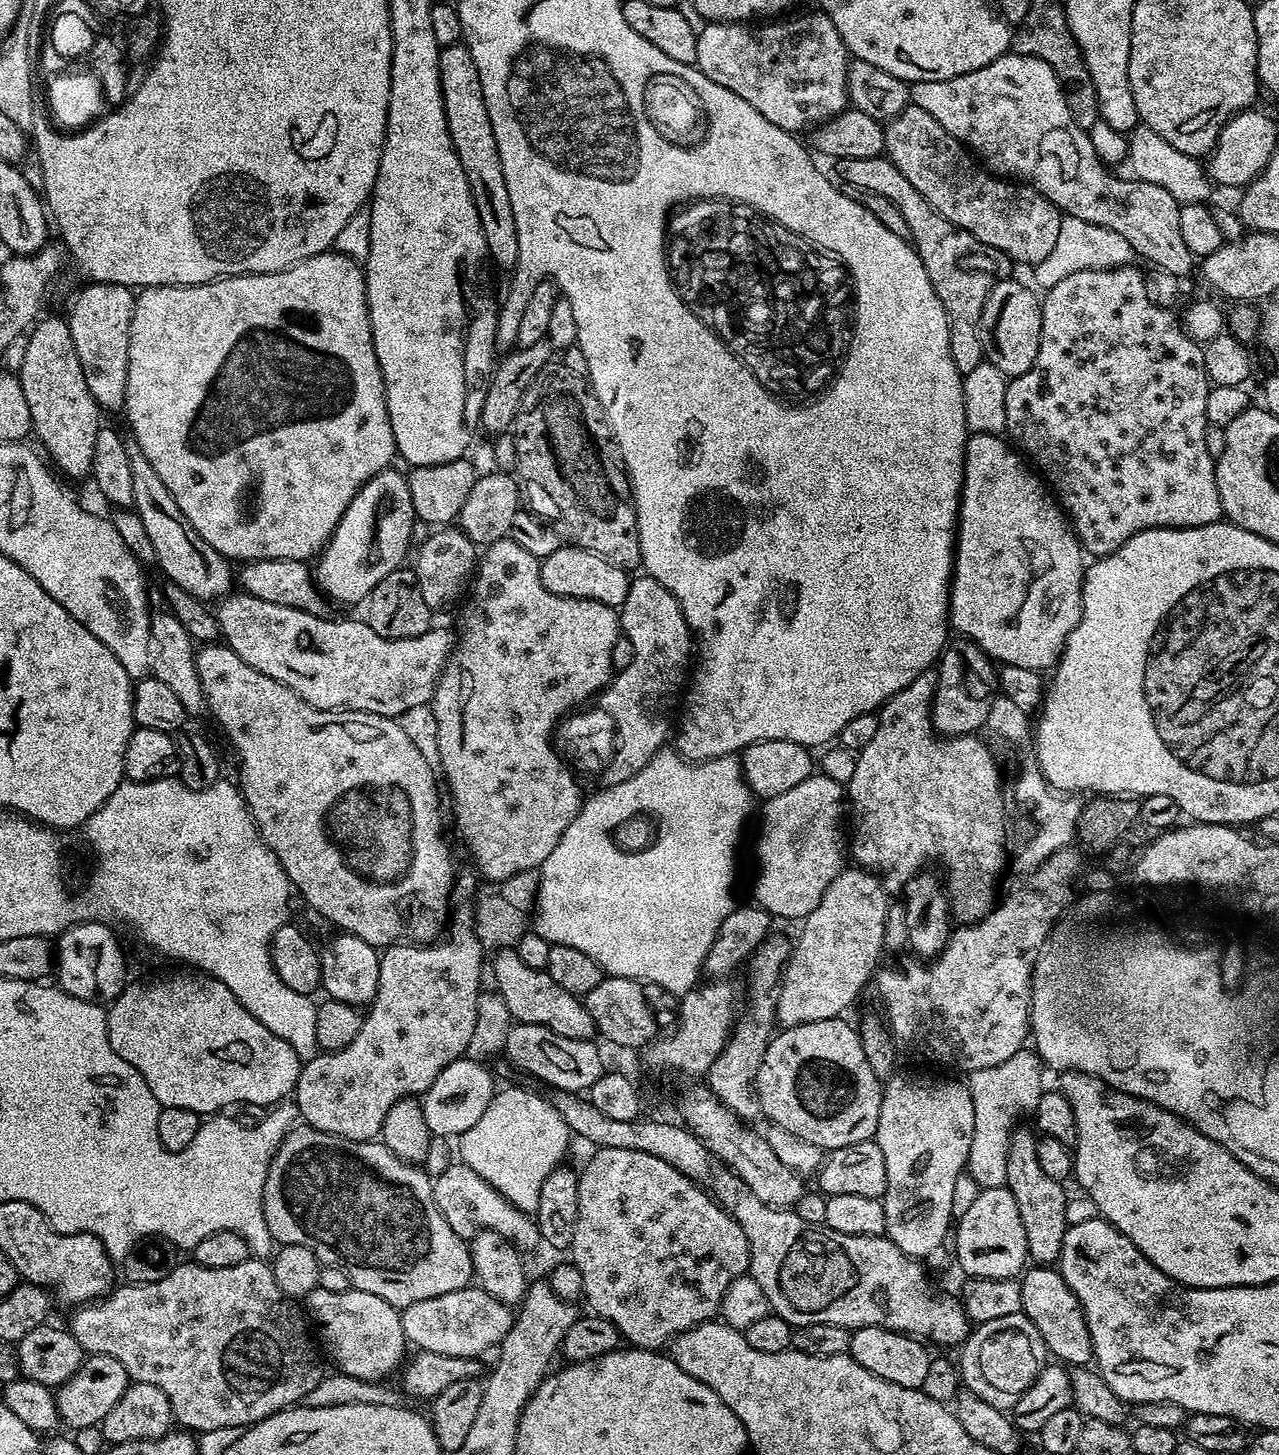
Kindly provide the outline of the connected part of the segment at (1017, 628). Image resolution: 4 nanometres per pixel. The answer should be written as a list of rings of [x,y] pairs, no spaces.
[[[977,432],[969,435],[966,446],[964,447],[964,489],[960,491],[960,519],[956,529],[956,547],[954,549],[954,563],[952,566],[952,586],[948,593],[948,618],[953,629],[956,628],[961,637],[966,640],[972,640],[987,655],[991,656],[993,661],[999,662],[1001,665],[1009,664],[1010,666],[1022,666],[1026,670],[1034,670],[1043,673],[1044,668],[1047,670],[1055,669],[1056,664],[1060,660],[1060,656],[1064,653],[1066,642],[1070,638],[1070,634],[1074,630],[1074,626],[1078,626],[1080,621],[1080,607],[1084,604],[1084,574],[1086,571],[1086,553],[1080,547],[1079,540],[1076,539],[1075,532],[1072,531],[1071,523],[1059,503],[1054,499],[1053,493],[1046,487],[1045,481],[1026,463],[1025,457],[1003,435],[994,436],[992,434],[982,434]]]

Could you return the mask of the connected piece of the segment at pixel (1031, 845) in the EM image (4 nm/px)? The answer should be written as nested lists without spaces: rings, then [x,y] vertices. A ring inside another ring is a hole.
[[[997,695],[991,703],[986,726],[1006,742],[1018,742],[1026,753],[1020,760],[1018,774],[1014,780],[1014,796],[1022,804],[1032,808],[1034,828],[1028,838],[1019,846],[1016,864],[1024,872],[1037,868],[1050,855],[1062,848],[1069,847],[1076,837],[1078,817],[1083,808],[1083,801],[1072,794],[1055,794],[1047,783],[1039,782],[1043,776],[1038,766],[1035,752],[1034,730],[1029,713],[1019,709],[1010,698]],[[1080,799],[1080,801],[1078,800]]]

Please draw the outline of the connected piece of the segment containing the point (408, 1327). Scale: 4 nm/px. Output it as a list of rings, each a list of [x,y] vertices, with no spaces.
[[[479,1286],[459,1288],[450,1294],[438,1294],[426,1302],[414,1302],[400,1312],[404,1339],[413,1349],[434,1354],[483,1357],[506,1338],[514,1319],[511,1307],[486,1294]]]

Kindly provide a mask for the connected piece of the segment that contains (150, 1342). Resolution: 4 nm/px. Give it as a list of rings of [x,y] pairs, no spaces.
[[[249,1258],[246,1262],[238,1262],[238,1266],[222,1266],[222,1270],[210,1270],[210,1266],[202,1266],[195,1262],[187,1263],[178,1265],[173,1272],[171,1270],[165,1271],[163,1278],[158,1282],[150,1282],[149,1284],[124,1282],[121,1283],[121,1288],[119,1286],[113,1287],[103,1298],[77,1307],[73,1311],[76,1313],[73,1314],[72,1321],[67,1321],[68,1331],[72,1333],[78,1346],[84,1348],[85,1353],[118,1358],[118,1362],[122,1362],[122,1366],[126,1366],[129,1377],[135,1383],[158,1386],[158,1390],[162,1390],[162,1394],[166,1394],[166,1398],[170,1398],[173,1421],[181,1429],[191,1430],[196,1434],[206,1430],[218,1430],[221,1426],[234,1426],[243,1430],[258,1423],[259,1420],[265,1420],[270,1414],[303,1402],[306,1394],[310,1394],[310,1390],[314,1390],[314,1386],[318,1386],[320,1379],[326,1375],[326,1368],[320,1365],[321,1353],[314,1340],[314,1345],[312,1345],[312,1340],[308,1337],[309,1325],[302,1312],[302,1317],[300,1317],[300,1312],[296,1309],[297,1301],[291,1296],[282,1294],[282,1290],[278,1290],[278,1282],[274,1282],[271,1263],[260,1258]]]

